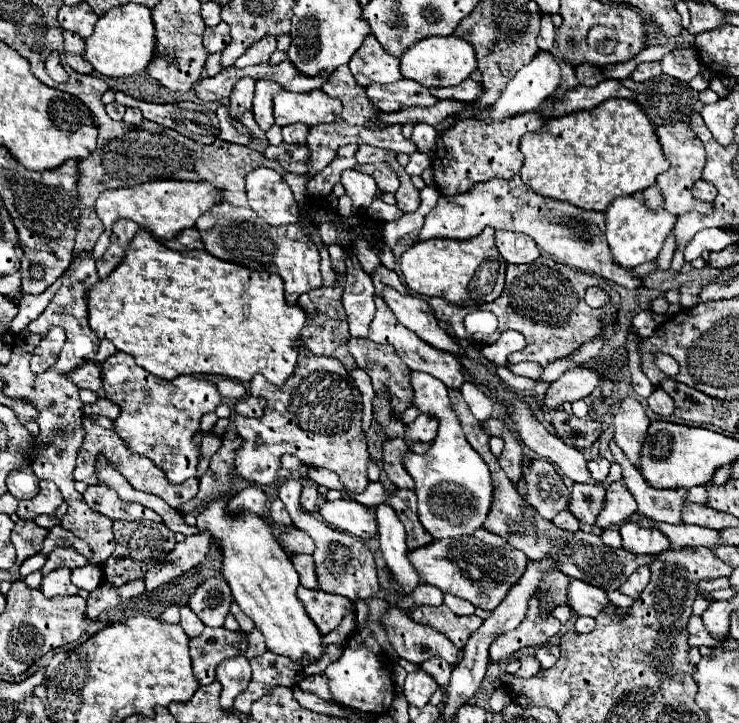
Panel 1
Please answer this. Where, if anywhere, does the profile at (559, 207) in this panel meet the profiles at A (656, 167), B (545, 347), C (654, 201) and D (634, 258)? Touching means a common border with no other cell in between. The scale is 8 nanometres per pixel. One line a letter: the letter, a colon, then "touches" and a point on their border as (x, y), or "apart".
A: touches (557, 198)
B: touches (564, 263)
C: apart
D: touches (609, 248)

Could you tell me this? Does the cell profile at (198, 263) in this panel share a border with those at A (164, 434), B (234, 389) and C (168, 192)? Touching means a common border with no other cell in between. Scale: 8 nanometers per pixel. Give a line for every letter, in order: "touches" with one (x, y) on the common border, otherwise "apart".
A: touches (151, 372)
B: touches (233, 379)
C: touches (151, 233)

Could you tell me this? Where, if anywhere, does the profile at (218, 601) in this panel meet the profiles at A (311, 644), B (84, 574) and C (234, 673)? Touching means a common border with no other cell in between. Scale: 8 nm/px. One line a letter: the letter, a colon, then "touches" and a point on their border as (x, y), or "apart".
A: touches (229, 587)
B: apart
C: apart

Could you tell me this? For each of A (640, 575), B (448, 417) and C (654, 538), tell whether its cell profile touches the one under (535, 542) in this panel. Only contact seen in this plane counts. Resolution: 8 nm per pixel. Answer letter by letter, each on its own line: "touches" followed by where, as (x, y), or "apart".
A: touches (632, 573)
B: touches (476, 452)
C: touches (636, 553)

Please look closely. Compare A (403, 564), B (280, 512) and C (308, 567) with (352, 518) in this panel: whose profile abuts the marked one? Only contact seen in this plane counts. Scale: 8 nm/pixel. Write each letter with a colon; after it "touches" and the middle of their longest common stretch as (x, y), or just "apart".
A: touches (376, 522)
B: apart
C: apart

